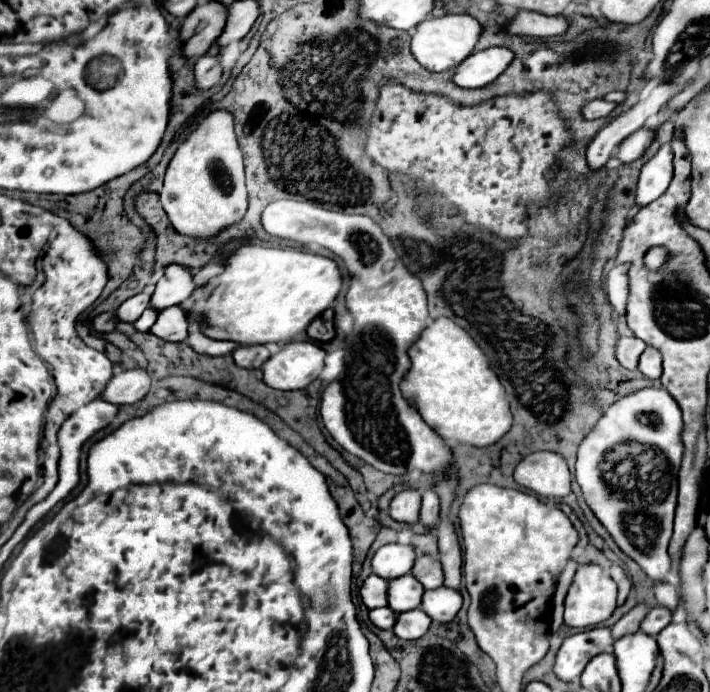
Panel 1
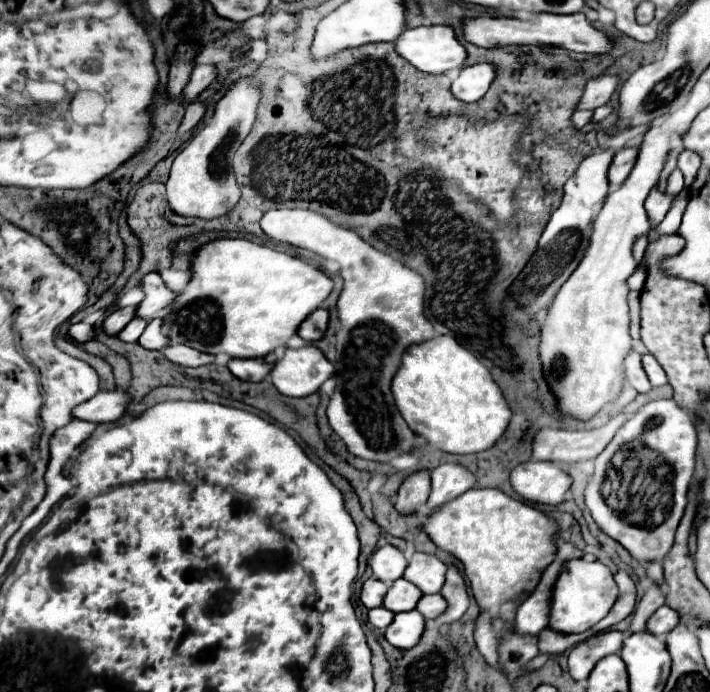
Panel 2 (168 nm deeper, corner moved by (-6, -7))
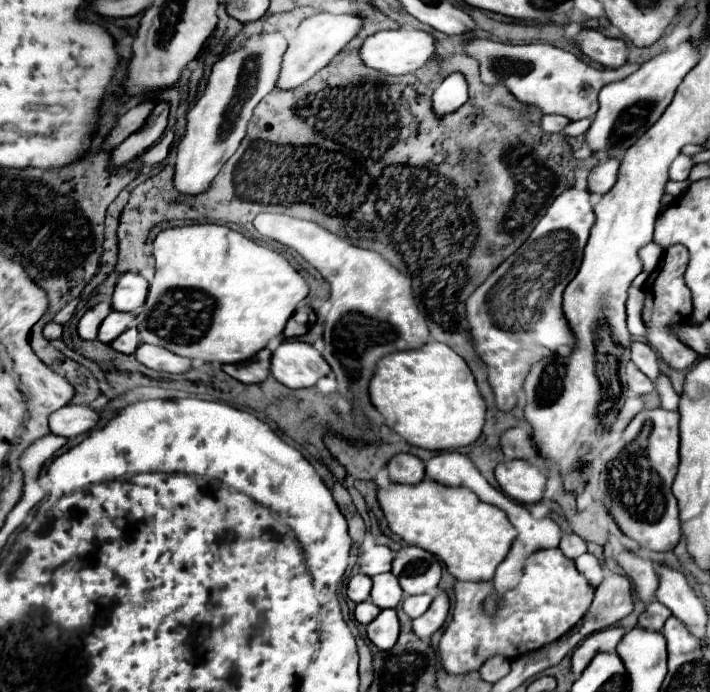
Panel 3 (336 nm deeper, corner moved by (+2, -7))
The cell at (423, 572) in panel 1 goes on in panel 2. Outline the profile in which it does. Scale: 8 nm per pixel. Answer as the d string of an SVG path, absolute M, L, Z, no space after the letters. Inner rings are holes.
M414 553L408 563L408 571L404 571L404 579L412 581L422 593L438 593L444 585L446 565L428 553Z

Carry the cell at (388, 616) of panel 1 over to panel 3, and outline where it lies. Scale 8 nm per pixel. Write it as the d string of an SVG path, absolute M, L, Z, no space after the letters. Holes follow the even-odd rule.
M364 601L364 603L358 603L358 605L356 605L354 617L356 617L362 625L368 625L378 613L380 613L380 607L376 607L372 601Z

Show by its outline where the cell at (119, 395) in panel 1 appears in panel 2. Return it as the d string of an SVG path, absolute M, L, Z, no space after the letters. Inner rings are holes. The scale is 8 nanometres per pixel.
M118 389L100 391L96 397L78 405L74 409L74 417L94 423L118 421L126 413L130 403L132 403L132 395L128 395L128 391L118 391Z

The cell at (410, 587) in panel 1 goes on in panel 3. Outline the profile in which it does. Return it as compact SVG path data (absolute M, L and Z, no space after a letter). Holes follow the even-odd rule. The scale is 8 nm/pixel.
M384 573L384 575L376 575L372 577L372 593L370 599L376 607L380 609L394 609L400 599L402 599L402 591L400 591L400 583L392 573Z

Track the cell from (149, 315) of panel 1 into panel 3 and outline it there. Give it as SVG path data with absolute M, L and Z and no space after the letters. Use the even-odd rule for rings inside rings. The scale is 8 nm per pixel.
M112 311L112 313L104 319L104 323L100 325L100 329L98 329L98 337L96 337L96 339L102 341L102 343L112 343L112 339L116 339L122 331L128 329L128 325L130 325L132 319L134 319L132 313Z

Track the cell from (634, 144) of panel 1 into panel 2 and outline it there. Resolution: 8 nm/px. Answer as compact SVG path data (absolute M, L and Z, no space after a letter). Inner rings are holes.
M620 149L618 155L614 155L614 161L610 165L608 171L608 181L614 187L620 187L620 183L626 179L626 175L632 171L632 167L636 165L636 157L638 157L638 149Z

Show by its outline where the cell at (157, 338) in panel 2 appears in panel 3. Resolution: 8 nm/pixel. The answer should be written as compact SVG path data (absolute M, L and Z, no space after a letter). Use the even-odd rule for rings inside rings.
M132 327L132 329L126 329L124 335L118 335L118 337L110 343L110 347L112 347L114 351L124 353L124 355L134 353L136 347L138 347L138 331L136 331L134 327Z

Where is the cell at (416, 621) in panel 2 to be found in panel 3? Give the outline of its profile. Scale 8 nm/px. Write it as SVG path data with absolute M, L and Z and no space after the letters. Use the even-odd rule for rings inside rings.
M384 609L380 615L366 625L368 639L382 651L388 651L392 643L396 643L396 635L400 633L400 623L394 609Z

